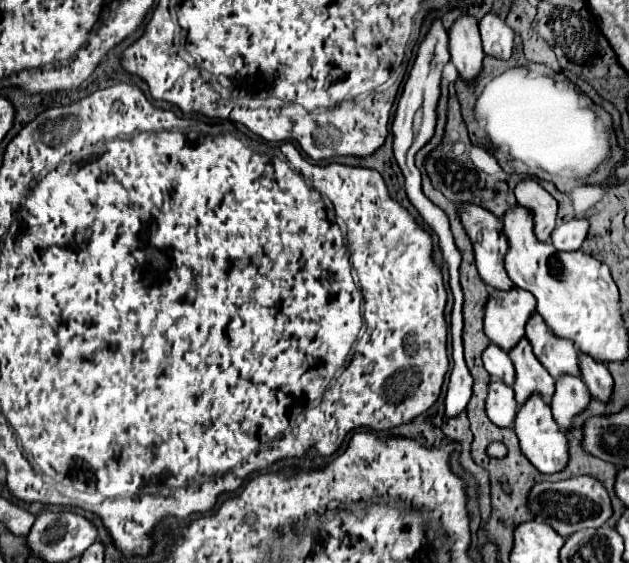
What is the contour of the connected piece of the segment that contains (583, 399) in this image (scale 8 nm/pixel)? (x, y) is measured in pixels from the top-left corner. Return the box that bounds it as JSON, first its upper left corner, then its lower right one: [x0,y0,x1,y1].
[551,374,589,430]

